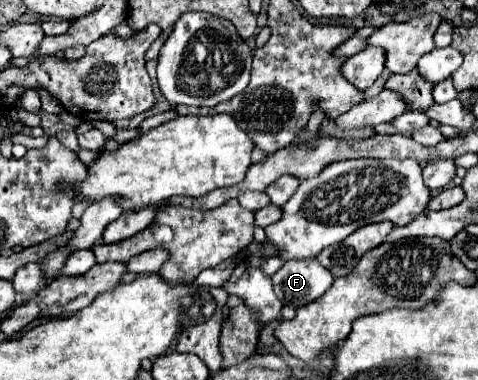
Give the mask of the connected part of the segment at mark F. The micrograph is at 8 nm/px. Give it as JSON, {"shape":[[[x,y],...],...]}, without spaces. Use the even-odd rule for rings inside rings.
{"shape":[[[317,260],[285,262],[271,280],[277,298],[281,298],[283,304],[291,304],[295,308],[317,300],[333,284],[333,276]]]}

